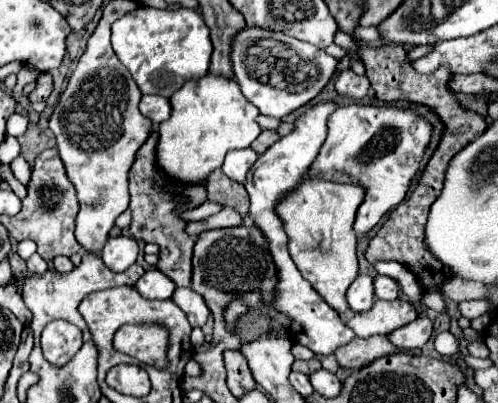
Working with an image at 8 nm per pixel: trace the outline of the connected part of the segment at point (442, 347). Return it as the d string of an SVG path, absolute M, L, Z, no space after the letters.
M441 332L435 338L435 350L441 356L453 356L459 350L459 342L457 342L457 338L451 332Z

